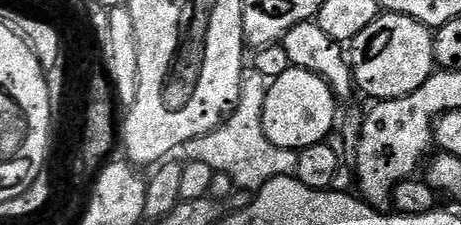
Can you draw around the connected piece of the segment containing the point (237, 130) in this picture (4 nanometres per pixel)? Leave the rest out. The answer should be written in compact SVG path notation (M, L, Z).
M253 68L244 69L237 108L216 130L209 131L205 136L197 136L183 145L181 150L182 153L187 153L186 161L209 164L209 168L213 168L216 174L229 176L238 189L240 186L243 190L251 190L250 192L258 192L274 178L292 177L297 168L299 151L281 148L273 144L269 136L265 136L263 109L268 85L269 79L261 76L261 72Z

